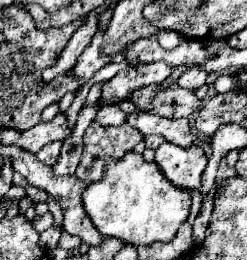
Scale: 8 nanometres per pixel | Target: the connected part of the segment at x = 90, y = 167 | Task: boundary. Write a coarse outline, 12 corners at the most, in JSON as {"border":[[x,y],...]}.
{"border":[[130,124],[88,126],[76,176],[96,182],[108,158],[122,158],[144,136]]}

